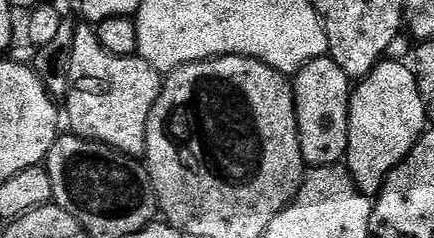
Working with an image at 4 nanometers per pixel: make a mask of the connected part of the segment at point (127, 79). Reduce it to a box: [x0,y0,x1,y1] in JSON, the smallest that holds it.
[67,27,164,158]

